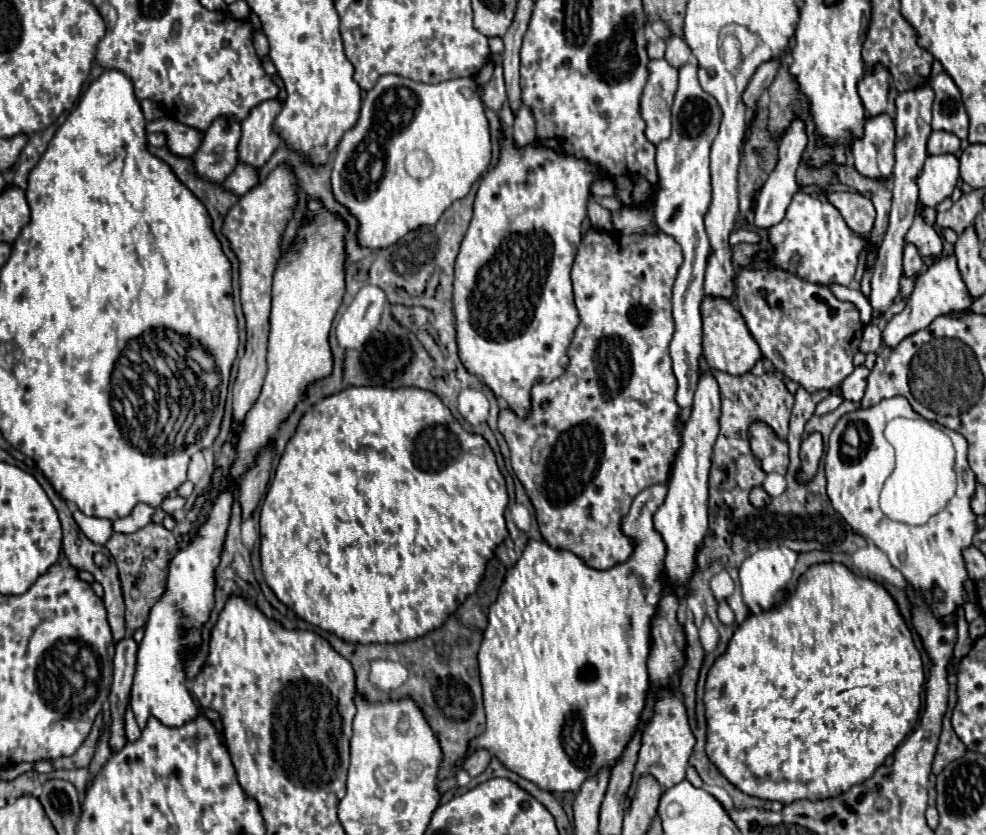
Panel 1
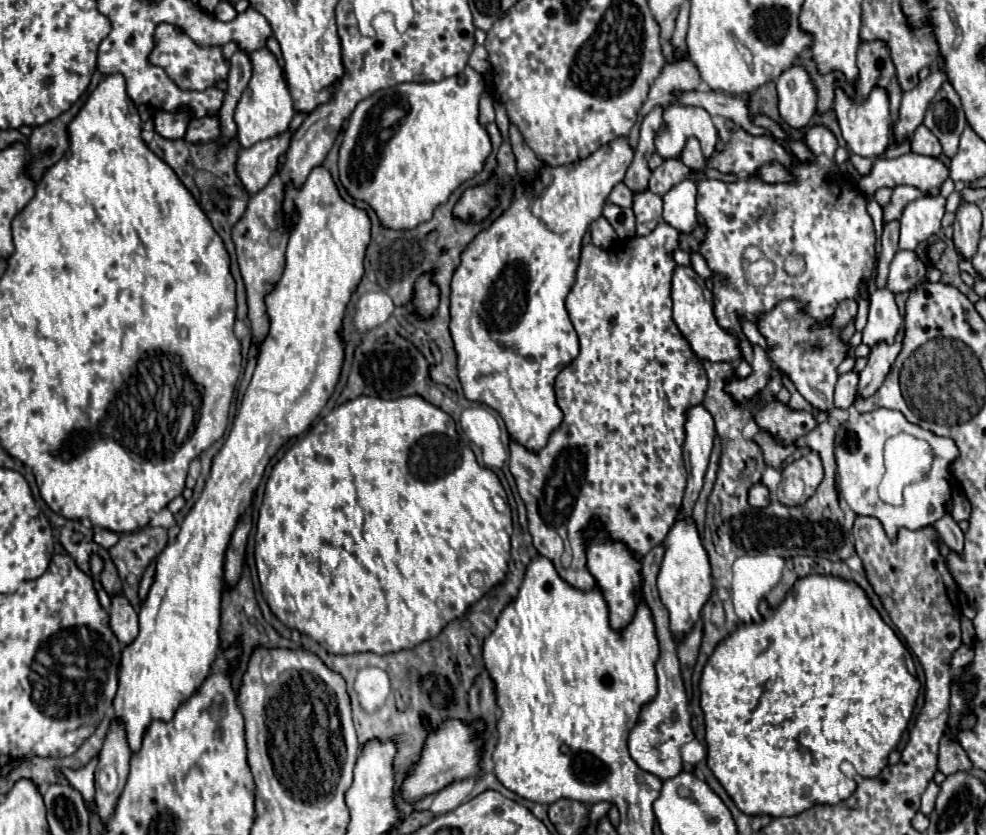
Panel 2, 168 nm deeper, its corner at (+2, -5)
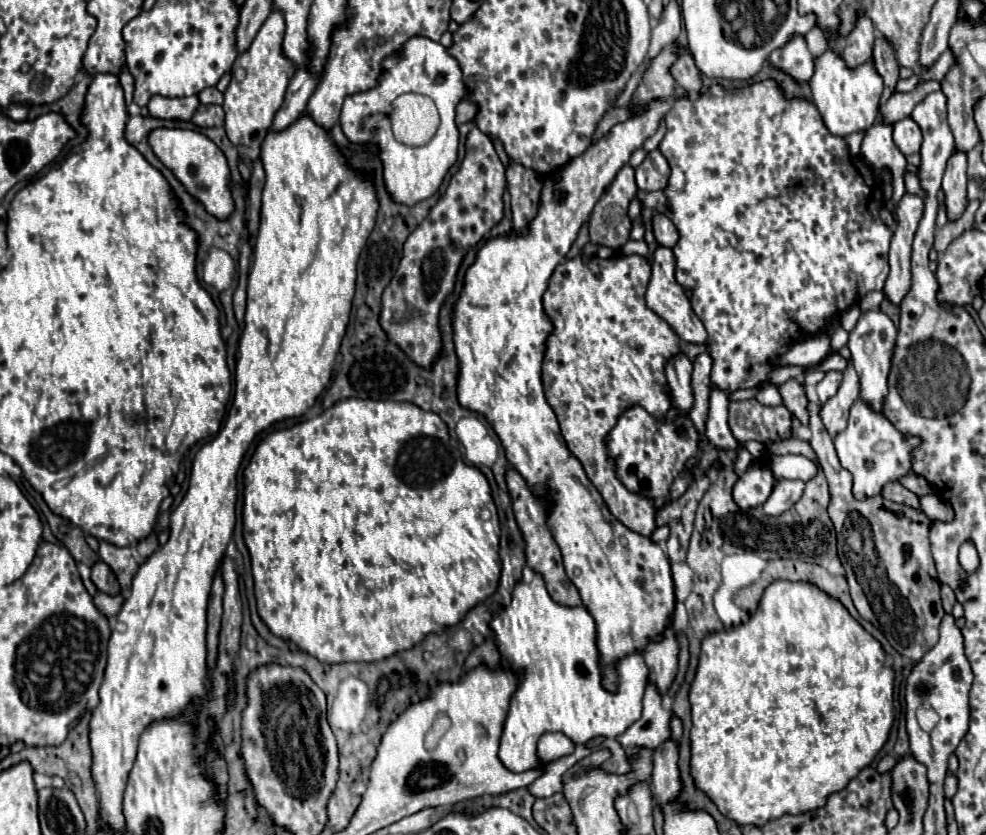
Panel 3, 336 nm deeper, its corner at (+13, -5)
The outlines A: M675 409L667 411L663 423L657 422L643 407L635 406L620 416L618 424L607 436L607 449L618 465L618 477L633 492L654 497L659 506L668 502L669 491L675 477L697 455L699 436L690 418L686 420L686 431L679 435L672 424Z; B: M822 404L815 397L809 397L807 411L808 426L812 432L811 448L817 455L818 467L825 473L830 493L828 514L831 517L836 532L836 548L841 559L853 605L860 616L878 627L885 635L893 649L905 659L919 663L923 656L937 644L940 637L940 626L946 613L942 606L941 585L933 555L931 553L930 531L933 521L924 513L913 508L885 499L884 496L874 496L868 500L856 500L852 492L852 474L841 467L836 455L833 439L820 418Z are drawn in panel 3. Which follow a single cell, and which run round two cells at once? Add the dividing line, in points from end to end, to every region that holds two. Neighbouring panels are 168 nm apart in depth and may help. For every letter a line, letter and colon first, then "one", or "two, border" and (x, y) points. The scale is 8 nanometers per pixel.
A: one
B: one

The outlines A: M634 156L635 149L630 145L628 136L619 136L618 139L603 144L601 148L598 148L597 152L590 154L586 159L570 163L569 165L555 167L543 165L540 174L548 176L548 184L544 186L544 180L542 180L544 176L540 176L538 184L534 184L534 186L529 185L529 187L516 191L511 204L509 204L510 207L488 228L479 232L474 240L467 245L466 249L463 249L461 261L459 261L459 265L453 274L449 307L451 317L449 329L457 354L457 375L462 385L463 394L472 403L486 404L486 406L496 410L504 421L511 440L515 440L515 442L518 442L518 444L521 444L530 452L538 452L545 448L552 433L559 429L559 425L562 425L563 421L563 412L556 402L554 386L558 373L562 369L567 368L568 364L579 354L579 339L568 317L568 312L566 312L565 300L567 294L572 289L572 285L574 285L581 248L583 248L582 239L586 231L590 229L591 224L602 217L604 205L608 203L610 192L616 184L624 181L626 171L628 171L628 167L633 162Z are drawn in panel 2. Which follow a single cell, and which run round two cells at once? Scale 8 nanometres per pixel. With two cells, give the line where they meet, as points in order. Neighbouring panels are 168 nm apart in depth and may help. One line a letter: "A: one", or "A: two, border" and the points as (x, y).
A: one

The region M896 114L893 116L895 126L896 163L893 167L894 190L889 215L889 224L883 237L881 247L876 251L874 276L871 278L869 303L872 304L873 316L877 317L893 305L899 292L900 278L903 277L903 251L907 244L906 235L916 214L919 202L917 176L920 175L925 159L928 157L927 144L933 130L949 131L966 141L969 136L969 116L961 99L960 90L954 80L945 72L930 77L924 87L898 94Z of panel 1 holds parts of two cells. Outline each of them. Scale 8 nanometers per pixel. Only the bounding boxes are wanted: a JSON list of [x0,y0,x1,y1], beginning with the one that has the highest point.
[[927,72,969,141],[869,84,934,317]]

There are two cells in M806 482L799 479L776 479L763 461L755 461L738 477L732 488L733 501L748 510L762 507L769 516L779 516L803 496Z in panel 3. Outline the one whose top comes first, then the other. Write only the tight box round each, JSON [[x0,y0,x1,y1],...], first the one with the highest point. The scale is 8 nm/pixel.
[[732,461,776,510],[762,479,806,516]]

